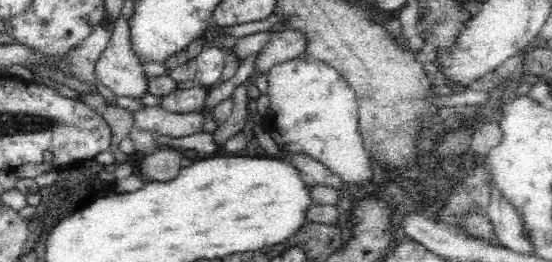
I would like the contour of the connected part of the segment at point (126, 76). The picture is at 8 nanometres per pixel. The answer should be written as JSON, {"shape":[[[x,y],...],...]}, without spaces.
{"shape":[[[122,16],[116,20],[108,44],[99,54],[93,69],[98,83],[116,97],[126,96],[137,99],[148,94],[146,93],[146,76],[141,69],[140,59],[136,57],[136,53],[132,52],[132,46],[129,44],[129,23],[122,19]]]}

